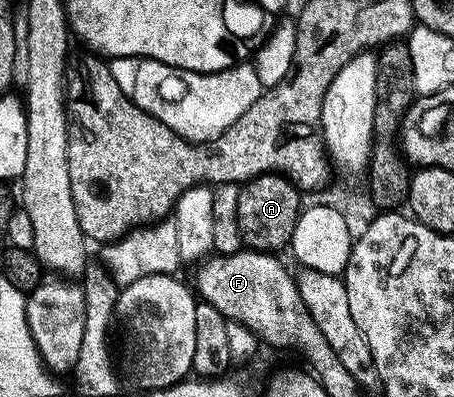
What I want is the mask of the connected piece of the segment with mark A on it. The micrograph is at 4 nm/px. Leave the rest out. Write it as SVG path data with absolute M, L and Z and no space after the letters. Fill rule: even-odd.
M278 173L262 175L242 184L239 202L239 220L243 242L250 250L264 253L279 253L290 244L293 233L299 224L299 216L305 210L304 196L300 188L286 175Z

